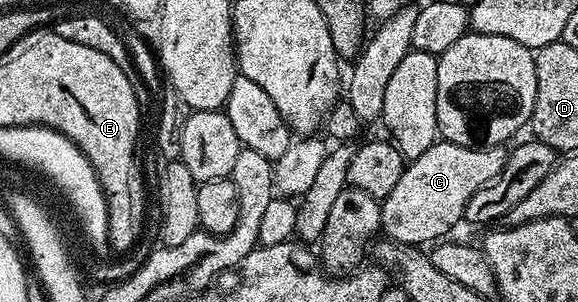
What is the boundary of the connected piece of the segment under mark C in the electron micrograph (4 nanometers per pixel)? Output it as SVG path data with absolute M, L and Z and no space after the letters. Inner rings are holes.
M439 140L431 148L427 148L427 152L423 152L423 156L412 159L406 165L403 176L399 176L399 184L395 184L395 188L391 188L391 192L381 202L381 230L384 237L391 242L402 242L408 246L416 246L418 248L424 247L424 242L428 244L436 243L438 240L444 239L448 230L453 230L457 225L462 225L465 217L465 209L467 208L467 200L471 200L471 196L475 196L475 192L479 192L479 188L483 188L495 176L499 176L499 172L505 167L505 156L507 150L505 146L460 146L459 144L451 144L444 140Z

